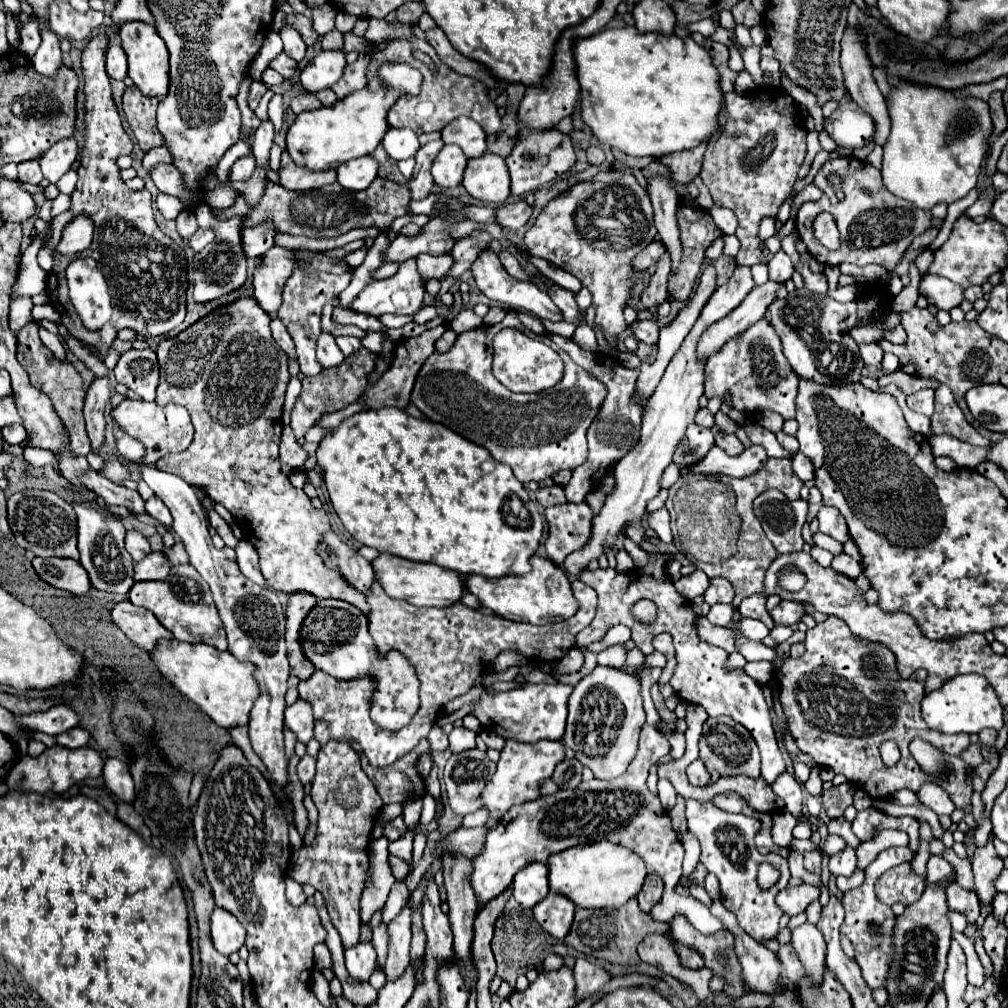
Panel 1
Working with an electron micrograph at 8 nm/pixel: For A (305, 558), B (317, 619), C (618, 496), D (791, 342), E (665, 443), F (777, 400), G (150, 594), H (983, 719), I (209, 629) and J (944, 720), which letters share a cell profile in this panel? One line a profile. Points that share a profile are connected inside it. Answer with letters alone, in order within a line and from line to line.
A
B
C E
D
F
G I
H J

